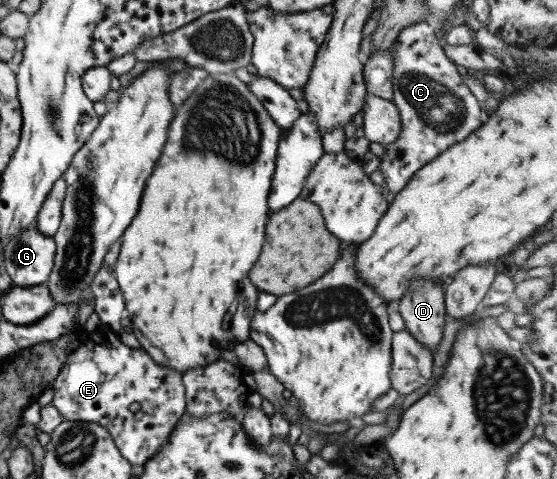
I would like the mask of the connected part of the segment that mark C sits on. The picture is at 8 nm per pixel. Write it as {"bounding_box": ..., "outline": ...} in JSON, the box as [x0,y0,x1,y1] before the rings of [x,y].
{"bounding_box":[379,21,483,192],"outline":[[[428,21],[416,22],[396,35],[389,46],[392,55],[392,102],[400,117],[400,134],[384,145],[379,166],[385,191],[400,192],[409,178],[449,146],[464,140],[483,122],[479,104],[462,84],[455,65],[442,50],[442,39]]]}

